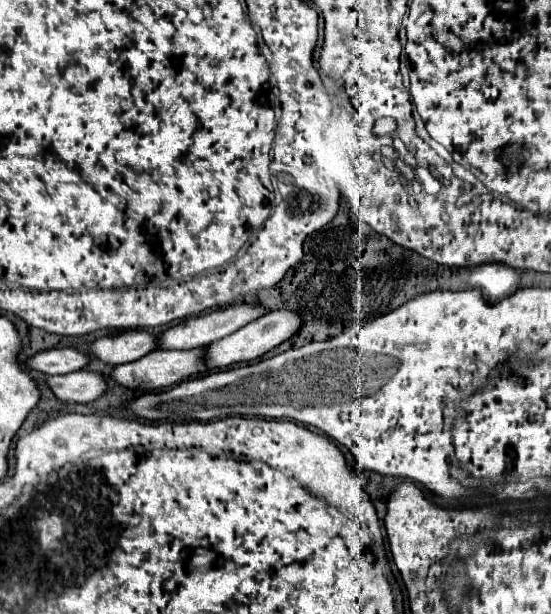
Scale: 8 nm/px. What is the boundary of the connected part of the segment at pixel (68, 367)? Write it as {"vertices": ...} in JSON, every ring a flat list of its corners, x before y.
{"vertices":[[49,349,49,351,39,351,33,357,27,359,27,367,41,371,45,375,63,375,63,373,73,373,83,369,89,363,89,357,75,351,75,349]]}

